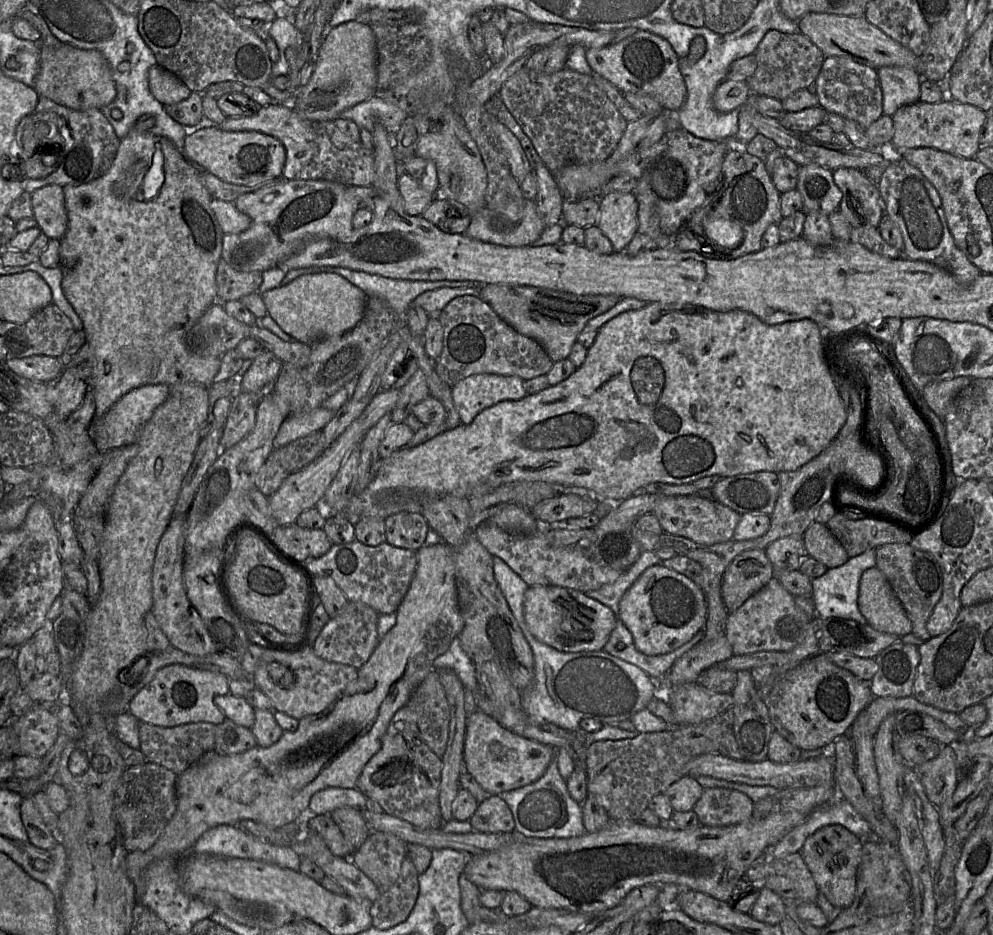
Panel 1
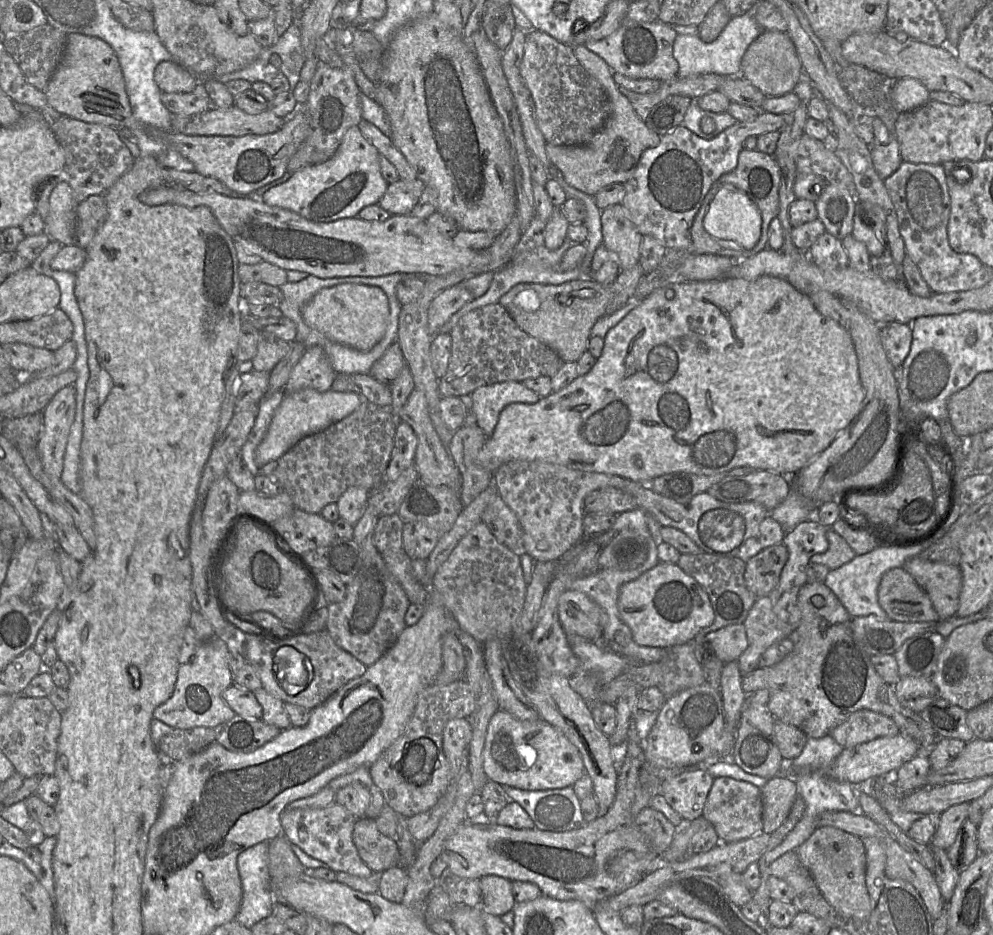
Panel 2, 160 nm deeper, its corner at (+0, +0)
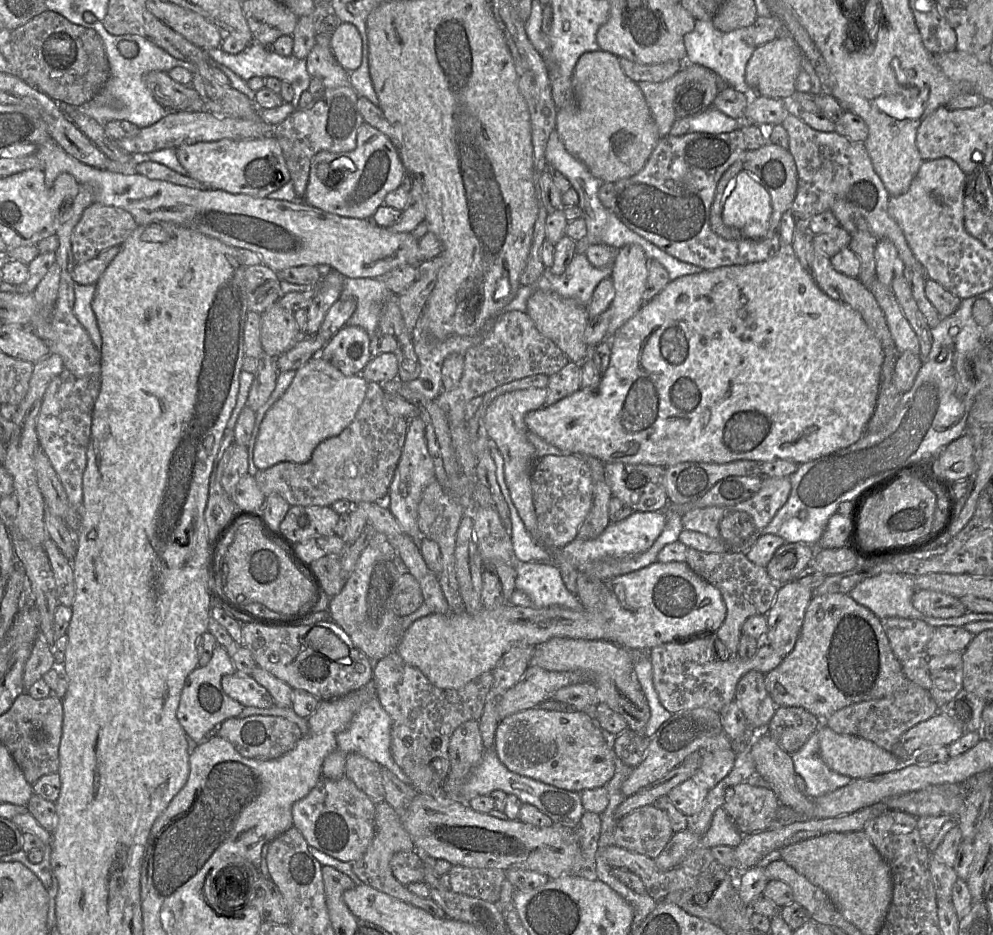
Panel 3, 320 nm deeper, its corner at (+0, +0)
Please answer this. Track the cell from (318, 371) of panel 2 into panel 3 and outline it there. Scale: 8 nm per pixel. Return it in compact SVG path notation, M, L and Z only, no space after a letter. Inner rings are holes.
M347 325L333 335L319 356L346 376L361 374L373 358L370 343L371 338L364 328Z

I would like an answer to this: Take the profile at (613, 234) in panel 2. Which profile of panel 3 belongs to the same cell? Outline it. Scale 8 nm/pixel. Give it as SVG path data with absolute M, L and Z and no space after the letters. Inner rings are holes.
M638 245L619 248L612 265L611 279L615 297L610 306L611 320L607 338L612 338L645 303L647 277L648 258L643 249Z

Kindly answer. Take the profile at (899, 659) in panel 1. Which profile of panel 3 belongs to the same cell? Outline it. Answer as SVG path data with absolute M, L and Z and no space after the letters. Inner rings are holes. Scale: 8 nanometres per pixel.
M941 626L935 628L924 655L927 658L963 651L975 635L958 626Z

